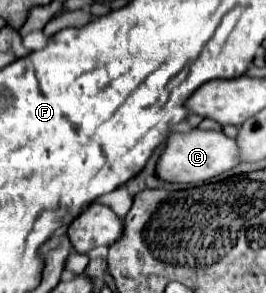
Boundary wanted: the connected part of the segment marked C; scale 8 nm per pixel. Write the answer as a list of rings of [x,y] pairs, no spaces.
[[[192,129],[190,133],[172,133],[172,137],[168,137],[166,149],[158,161],[156,173],[158,177],[170,183],[198,183],[236,167],[238,161],[240,161],[240,155],[238,155],[236,139],[224,135],[222,131]]]

